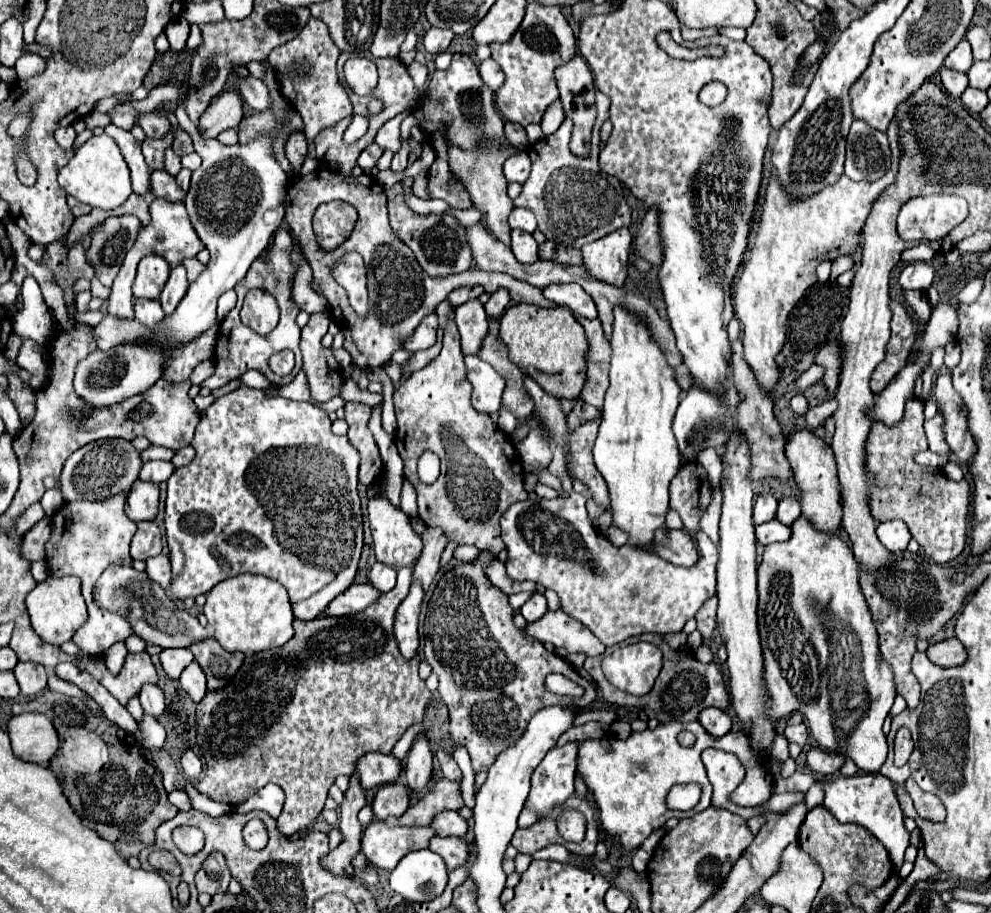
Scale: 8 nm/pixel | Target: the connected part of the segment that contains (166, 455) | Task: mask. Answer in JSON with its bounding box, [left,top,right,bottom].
[141,445,175,463]

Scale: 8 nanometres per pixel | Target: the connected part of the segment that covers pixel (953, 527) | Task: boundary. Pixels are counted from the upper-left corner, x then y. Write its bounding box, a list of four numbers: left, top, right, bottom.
[865,399,971,565]

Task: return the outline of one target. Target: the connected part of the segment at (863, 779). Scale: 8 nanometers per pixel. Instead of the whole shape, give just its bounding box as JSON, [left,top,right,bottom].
[825,773,909,875]

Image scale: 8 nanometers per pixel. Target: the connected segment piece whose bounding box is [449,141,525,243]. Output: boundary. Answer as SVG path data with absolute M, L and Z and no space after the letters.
M481 141L481 147L477 147L477 151L461 151L461 147L451 147L451 151L449 151L449 167L453 167L453 171L465 183L473 203L481 207L483 223L487 225L489 233L503 243L511 243L511 227L507 223L507 217L511 215L514 205L507 195L507 181L505 181L501 167L503 167L505 159L509 155L515 155L517 151L525 151L525 147L517 149L513 145L507 145L501 151L497 151L497 147L485 145L485 141Z

